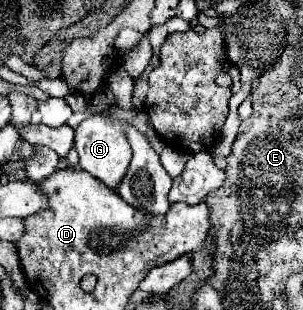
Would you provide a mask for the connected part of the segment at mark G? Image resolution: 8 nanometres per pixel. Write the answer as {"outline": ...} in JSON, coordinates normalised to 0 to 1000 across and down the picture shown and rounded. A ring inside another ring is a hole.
{"outline":[[[300,371],[281,384],[254,423],[248,423],[248,468],[261,487],[261,532],[274,552],[300,558],[327,584],[340,584],[353,603],[386,610],[399,571],[413,565],[413,545],[432,519],[432,468],[413,435],[413,410],[399,390],[366,390],[347,371]]]}

